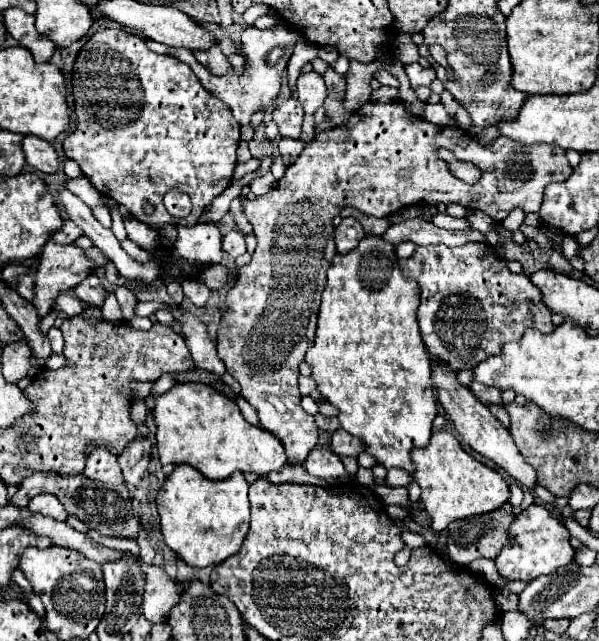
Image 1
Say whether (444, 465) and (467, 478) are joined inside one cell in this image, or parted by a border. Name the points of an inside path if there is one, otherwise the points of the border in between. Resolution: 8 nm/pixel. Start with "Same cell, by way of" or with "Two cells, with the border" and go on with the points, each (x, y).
Same cell, by way of (458, 469)

